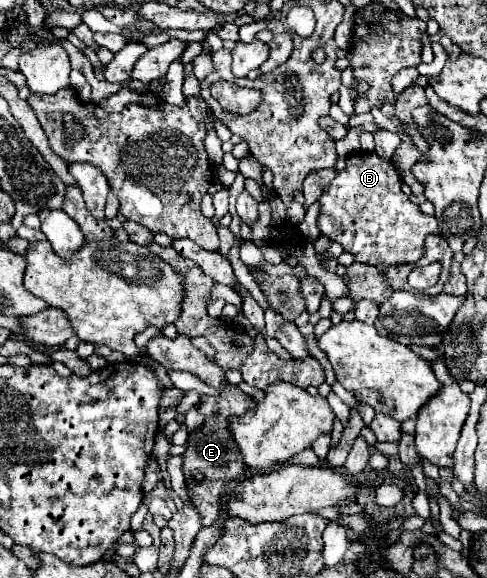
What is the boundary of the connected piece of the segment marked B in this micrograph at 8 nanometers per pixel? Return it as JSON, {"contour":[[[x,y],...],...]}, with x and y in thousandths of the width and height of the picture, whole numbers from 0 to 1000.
{"contour":[[[731,265],[710,275],[710,289],[694,296],[682,317],[657,337],[661,369],[653,372],[653,396],[678,417],[694,417],[710,438],[727,441],[727,452],[768,458],[768,462],[801,462],[854,455],[871,441],[871,417],[879,407],[903,407],[895,375],[871,372],[858,355],[850,355],[821,327],[825,310],[805,285],[805,279],[780,275],[772,265]]]}

